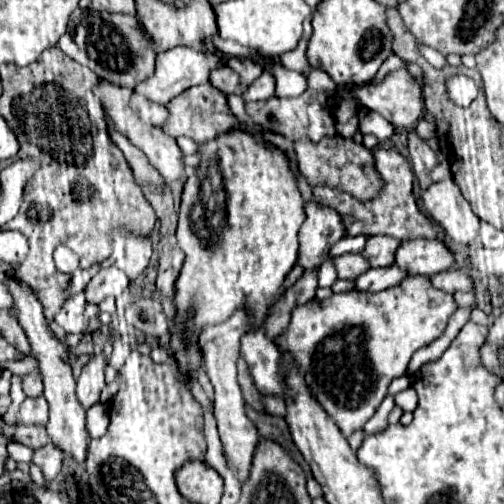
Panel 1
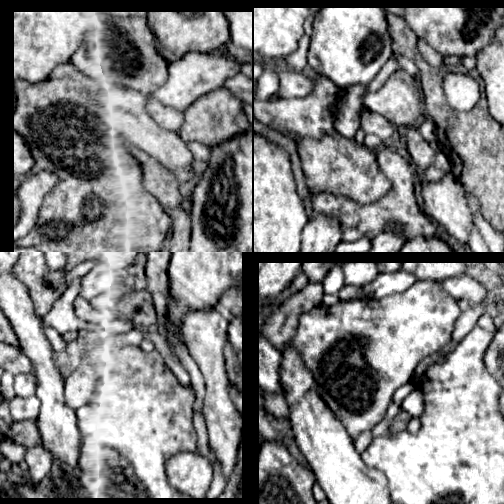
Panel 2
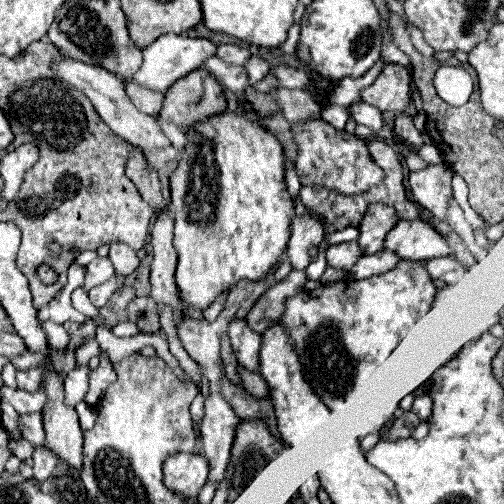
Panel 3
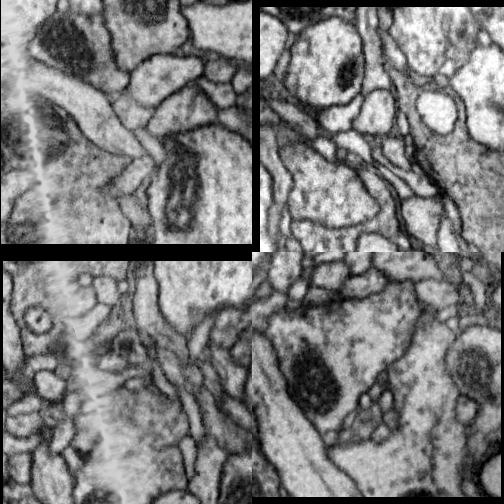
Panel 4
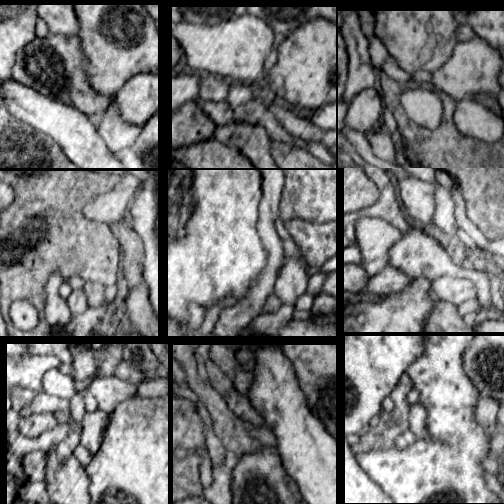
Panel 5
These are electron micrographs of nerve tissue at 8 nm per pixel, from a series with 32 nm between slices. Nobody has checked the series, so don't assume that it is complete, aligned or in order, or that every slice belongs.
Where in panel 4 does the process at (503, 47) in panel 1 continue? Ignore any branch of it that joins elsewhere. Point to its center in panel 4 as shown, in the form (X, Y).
(487, 84)

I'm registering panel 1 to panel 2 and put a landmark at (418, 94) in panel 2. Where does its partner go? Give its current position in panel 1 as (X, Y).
(417, 92)

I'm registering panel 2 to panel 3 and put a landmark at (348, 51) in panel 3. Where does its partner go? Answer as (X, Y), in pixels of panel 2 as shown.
(354, 57)

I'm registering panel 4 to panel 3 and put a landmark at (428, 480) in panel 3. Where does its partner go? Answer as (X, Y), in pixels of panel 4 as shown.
(389, 479)

